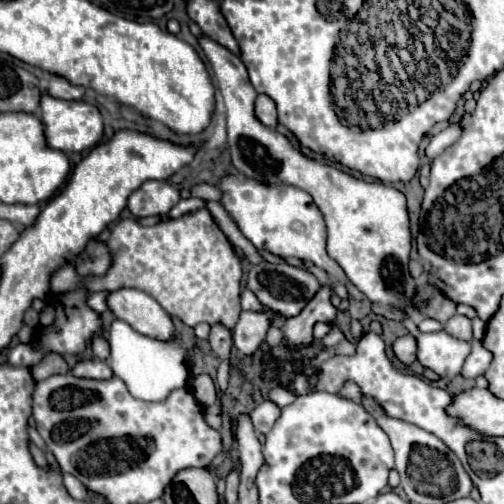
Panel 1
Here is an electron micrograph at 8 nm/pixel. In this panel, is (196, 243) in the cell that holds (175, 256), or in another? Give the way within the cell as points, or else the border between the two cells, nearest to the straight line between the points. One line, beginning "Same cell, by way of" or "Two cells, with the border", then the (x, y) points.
Same cell, by way of (184, 244)

